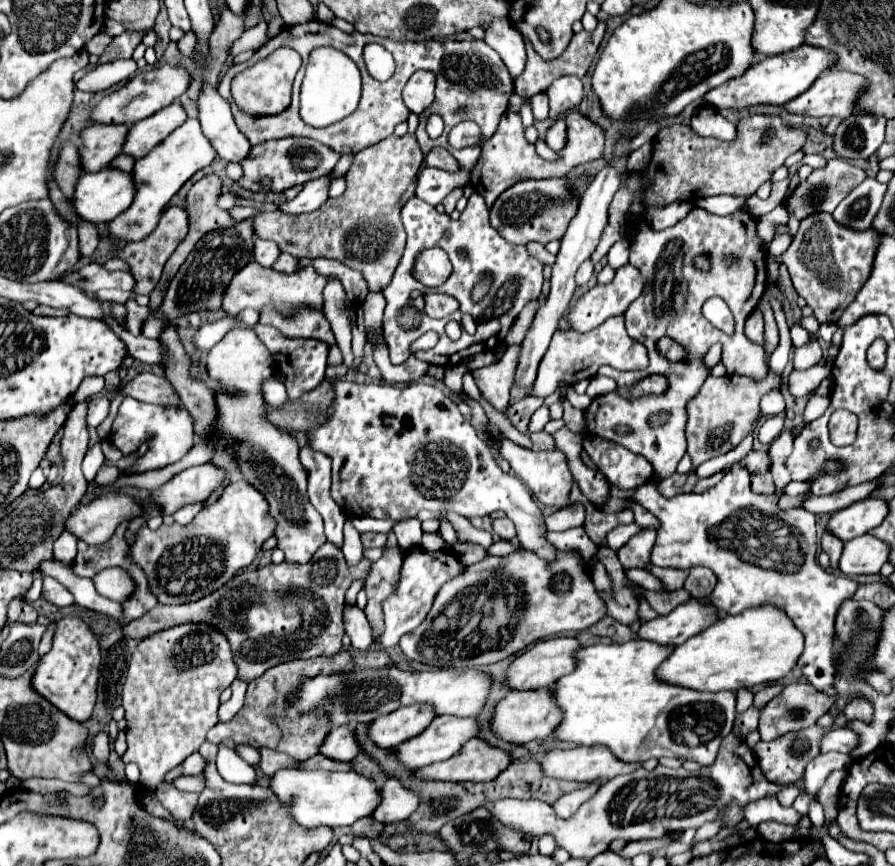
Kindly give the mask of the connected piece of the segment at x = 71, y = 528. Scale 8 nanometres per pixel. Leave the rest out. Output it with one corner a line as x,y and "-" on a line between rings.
109,493
77,507
65,521
65,531
87,545
103,545
111,539
117,525
141,515
141,507
127,495

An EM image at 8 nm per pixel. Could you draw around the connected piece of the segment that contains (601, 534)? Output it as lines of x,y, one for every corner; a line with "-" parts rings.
573,480
573,485
570,492
570,501
571,503
579,502
584,505
586,517
583,527
589,538
598,546
604,544
605,537
607,533
612,530
612,527
618,525
628,525
634,522
634,515
630,509
616,513
612,517
612,513
606,513
596,508
581,493
575,480

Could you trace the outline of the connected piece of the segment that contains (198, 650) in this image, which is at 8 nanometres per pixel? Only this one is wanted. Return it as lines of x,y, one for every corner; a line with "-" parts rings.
185,623
139,641
123,685
129,745
123,763
139,765
143,790
154,793
167,771
201,747
207,731
219,723
219,695
233,683
235,675
237,667
229,643
211,625

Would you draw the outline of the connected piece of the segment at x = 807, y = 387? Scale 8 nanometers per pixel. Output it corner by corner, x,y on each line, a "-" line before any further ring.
819,363
805,371
791,371
787,377
787,389
793,397
805,397
829,375
831,375
829,363
823,363
823,365

